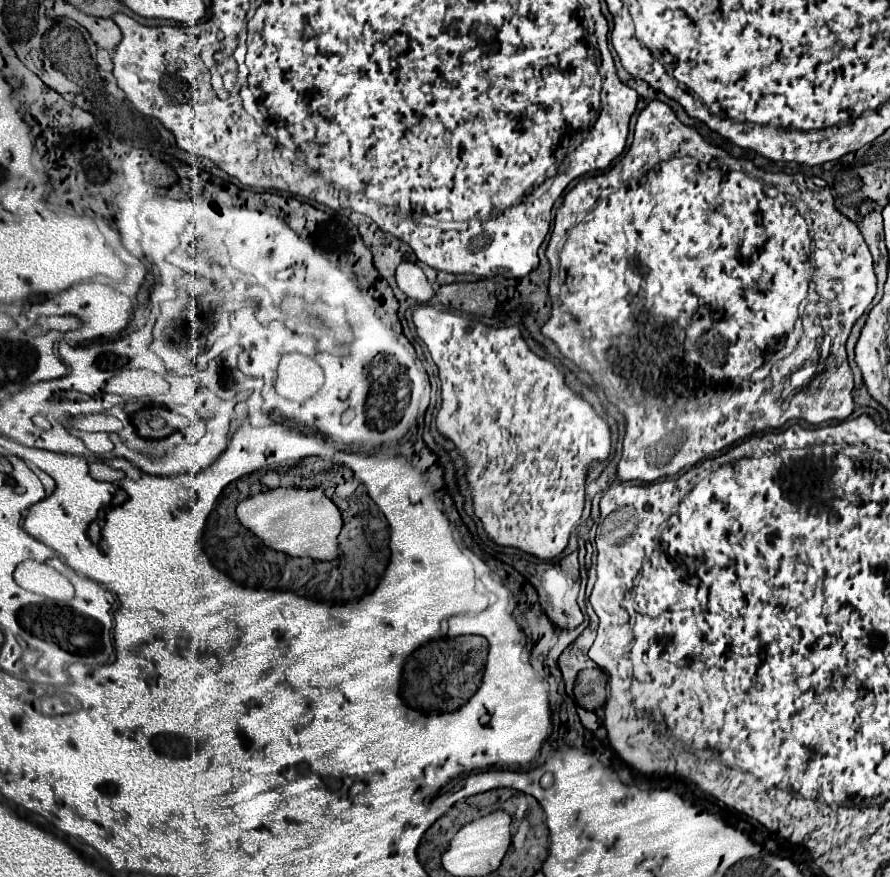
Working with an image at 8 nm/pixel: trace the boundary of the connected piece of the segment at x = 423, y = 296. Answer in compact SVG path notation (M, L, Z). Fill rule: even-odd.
M401 262L395 270L395 278L397 278L397 286L417 302L429 302L435 296L423 270L413 262Z

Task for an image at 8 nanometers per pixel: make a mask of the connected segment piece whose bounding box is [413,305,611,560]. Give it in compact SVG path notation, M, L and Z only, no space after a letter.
M422 305L417 310L413 310L413 324L417 328L417 336L427 344L427 348L431 352L431 358L439 368L443 404L441 404L441 410L437 414L437 430L447 440L451 440L455 444L455 448L459 450L459 454L465 458L467 482L469 482L471 498L473 498L473 512L481 520L487 536L499 546L519 548L521 552L527 552L527 554L539 558L539 560L549 560L549 558L559 556L567 548L571 530L583 514L585 478L587 478L587 472L589 472L591 464L603 462L611 454L611 428L609 428L609 424L593 410L593 406L579 392L571 390L565 384L565 374L551 360L541 358L541 356L537 356L529 350L529 346L527 346L525 338L521 336L521 330L518 326L489 328L487 324L483 324L479 320L451 314L442 305Z

